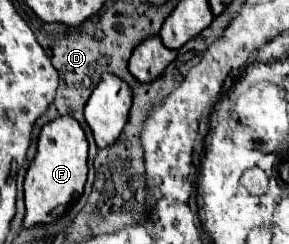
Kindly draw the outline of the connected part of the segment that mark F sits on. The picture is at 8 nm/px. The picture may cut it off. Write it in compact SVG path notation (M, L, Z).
M60 115L40 129L38 151L24 177L24 201L26 201L24 227L56 221L60 213L72 205L72 201L84 191L88 173L86 161L88 141L76 119L72 119L70 115Z

